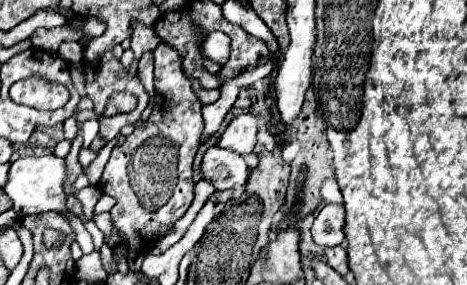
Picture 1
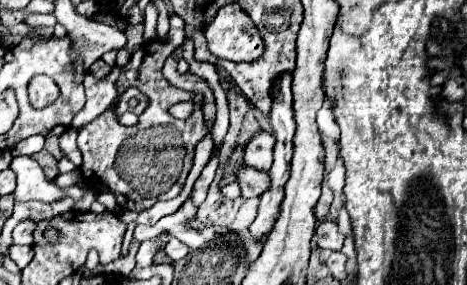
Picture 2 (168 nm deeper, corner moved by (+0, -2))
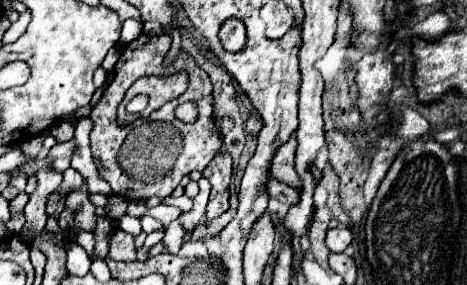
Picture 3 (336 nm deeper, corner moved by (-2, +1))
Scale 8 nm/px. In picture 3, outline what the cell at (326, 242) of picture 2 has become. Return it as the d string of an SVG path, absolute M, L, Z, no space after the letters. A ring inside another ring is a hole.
M337 226L337 228L327 230L325 244L327 244L327 248L333 250L333 252L343 252L343 250L351 244L351 240L353 240L351 230L345 228L345 226Z

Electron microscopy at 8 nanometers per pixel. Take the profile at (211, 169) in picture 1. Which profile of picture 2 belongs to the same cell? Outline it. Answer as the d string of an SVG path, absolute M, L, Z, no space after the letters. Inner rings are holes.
M243 167L237 173L237 183L241 185L241 197L251 199L259 197L261 193L265 193L265 189L269 189L269 175L265 171Z

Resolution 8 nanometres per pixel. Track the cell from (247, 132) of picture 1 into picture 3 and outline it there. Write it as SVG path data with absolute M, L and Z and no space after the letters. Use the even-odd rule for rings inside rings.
M291 136L285 144L281 144L277 150L275 150L275 156L271 160L271 176L273 178L279 178L281 182L289 184L291 188L301 188L301 182L299 182L299 176L293 168L293 158L295 158L295 148L297 148L297 142L295 138Z

